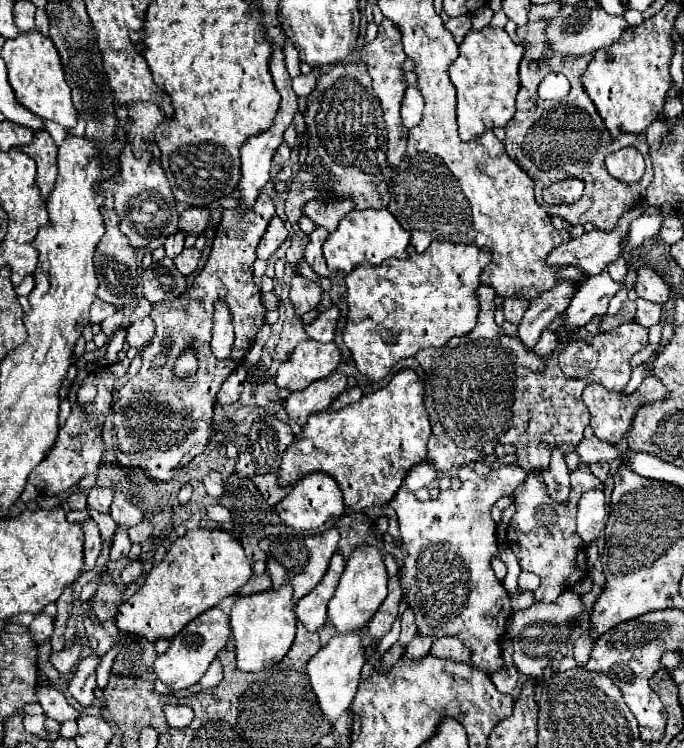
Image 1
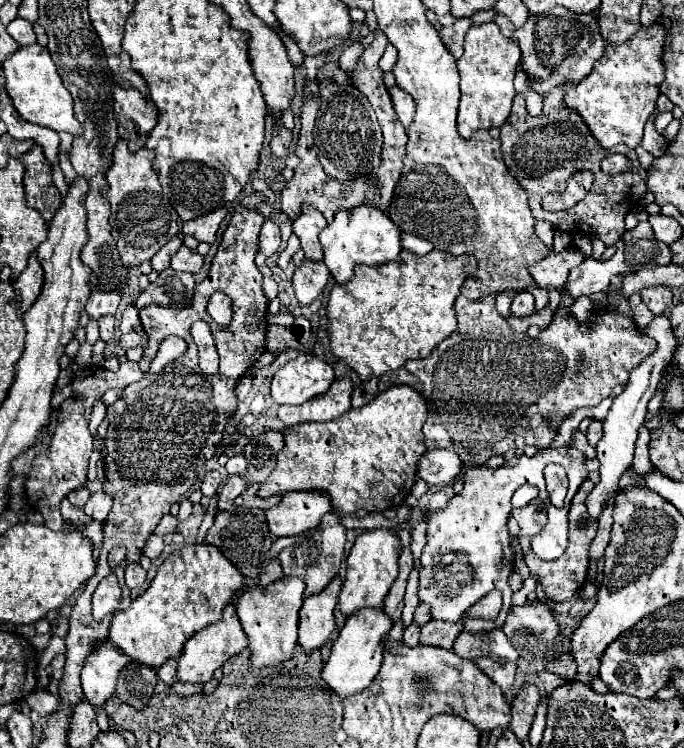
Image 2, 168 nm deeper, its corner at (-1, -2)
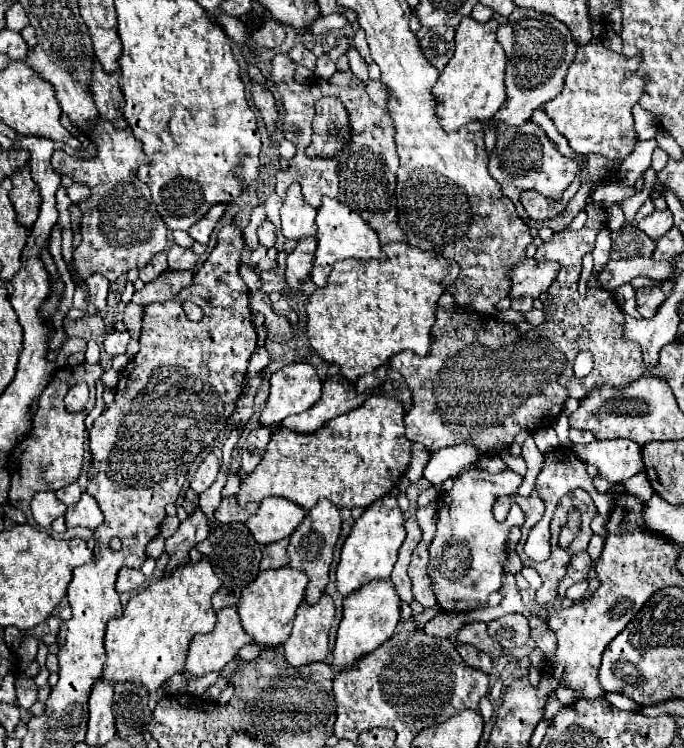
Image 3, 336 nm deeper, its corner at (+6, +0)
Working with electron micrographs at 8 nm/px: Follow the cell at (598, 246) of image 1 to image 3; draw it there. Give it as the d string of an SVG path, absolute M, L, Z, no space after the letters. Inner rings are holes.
M525 258L521 260L513 270L511 270L511 298L519 296L533 296L539 298L541 292L547 292L549 284L557 278L559 274L559 262L537 262L535 258Z

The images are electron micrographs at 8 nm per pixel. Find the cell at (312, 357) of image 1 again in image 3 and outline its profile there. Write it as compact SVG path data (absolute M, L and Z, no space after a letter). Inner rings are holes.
M293 362L271 374L271 392L259 420L265 426L281 424L291 414L301 414L321 398L321 380L313 366Z

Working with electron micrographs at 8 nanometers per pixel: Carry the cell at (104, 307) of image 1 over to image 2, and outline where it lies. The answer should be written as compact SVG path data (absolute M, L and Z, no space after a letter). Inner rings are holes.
M94 288L88 304L86 304L86 312L90 318L102 318L106 314L116 314L120 304L120 294L116 290L104 290L104 288Z

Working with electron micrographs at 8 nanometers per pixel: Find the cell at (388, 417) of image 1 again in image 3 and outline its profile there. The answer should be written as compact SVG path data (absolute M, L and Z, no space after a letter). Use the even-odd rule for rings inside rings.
M371 394L359 408L351 410L349 414L343 414L341 418L335 418L333 422L327 422L325 426L321 426L321 430L313 434L293 432L283 426L275 428L261 464L243 480L241 490L237 494L237 502L249 504L261 502L267 496L281 496L309 510L319 498L327 498L337 508L367 508L371 502L387 496L399 484L401 476L409 466L411 440L405 438L403 418L405 408L397 398Z

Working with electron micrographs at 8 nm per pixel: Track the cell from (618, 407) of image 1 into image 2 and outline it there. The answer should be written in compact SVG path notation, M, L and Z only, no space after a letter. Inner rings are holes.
M594 420L586 432L586 438L588 438L588 444L590 446L596 446L598 440L602 438L602 422L600 420Z

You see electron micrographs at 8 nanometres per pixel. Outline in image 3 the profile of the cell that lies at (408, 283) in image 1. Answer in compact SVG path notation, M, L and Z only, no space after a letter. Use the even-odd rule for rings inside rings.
M405 242L383 246L383 252L383 260L373 258L369 262L337 262L337 266L333 266L329 274L329 284L325 288L317 288L305 306L307 336L311 340L313 350L329 364L337 364L341 368L341 374L349 382L357 382L359 376L383 366L393 354L401 350L411 350L417 356L425 356L429 352L429 346L433 344L431 326L435 322L437 298L455 282L461 270L455 260L447 260L437 252L425 252Z

